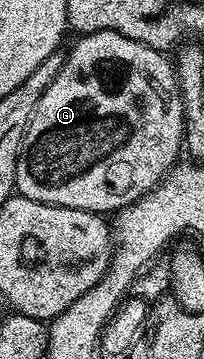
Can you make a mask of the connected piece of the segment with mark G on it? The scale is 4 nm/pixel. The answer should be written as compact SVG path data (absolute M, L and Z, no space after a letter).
M99 31L98 33L86 33L76 38L73 50L66 52L65 62L57 77L43 91L39 103L35 107L33 117L25 132L25 138L21 144L21 153L17 156L17 184L16 192L27 199L35 199L39 203L58 205L59 207L71 207L79 211L91 211L102 215L112 215L117 210L135 203L143 194L150 191L169 174L169 170L178 164L183 153L185 140L185 112L183 111L183 99L177 82L177 71L172 60L169 61L164 52L152 49L135 39L127 39L115 31Z

